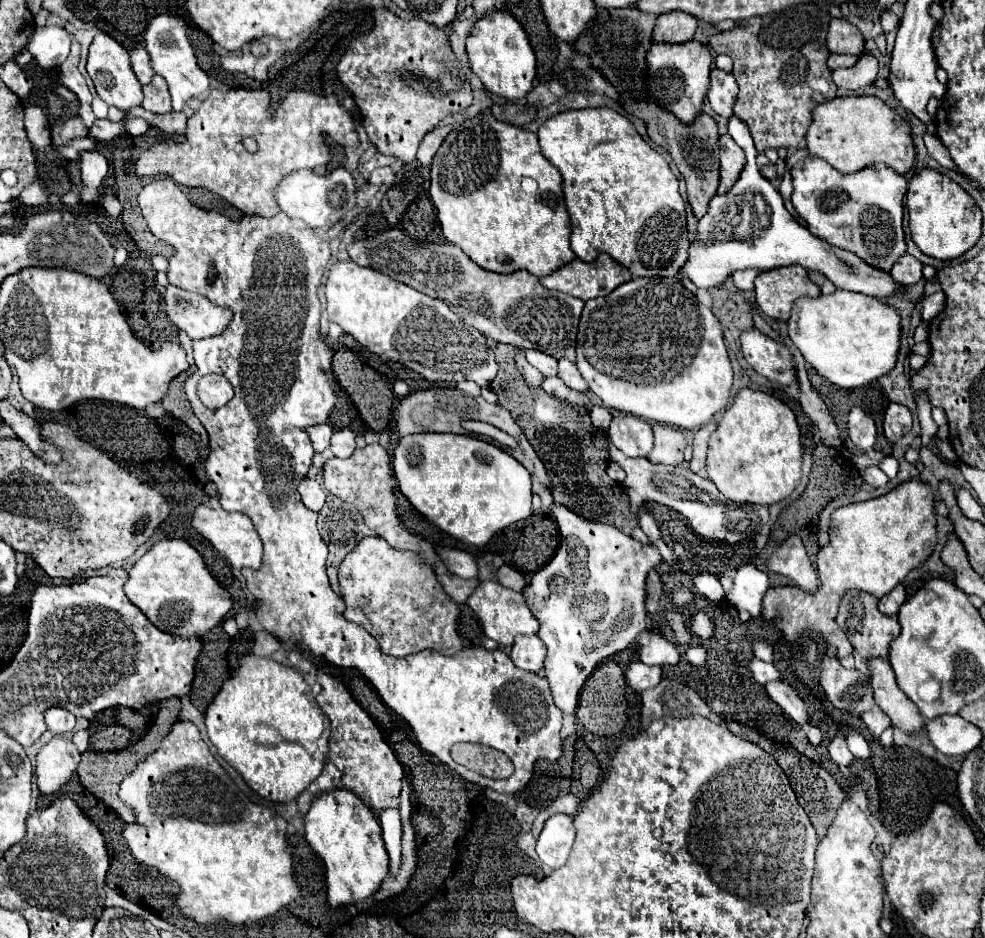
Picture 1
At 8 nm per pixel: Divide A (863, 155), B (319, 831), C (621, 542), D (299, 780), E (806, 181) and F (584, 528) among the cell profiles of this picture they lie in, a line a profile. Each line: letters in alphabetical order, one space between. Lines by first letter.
A
B
C F
D
E

